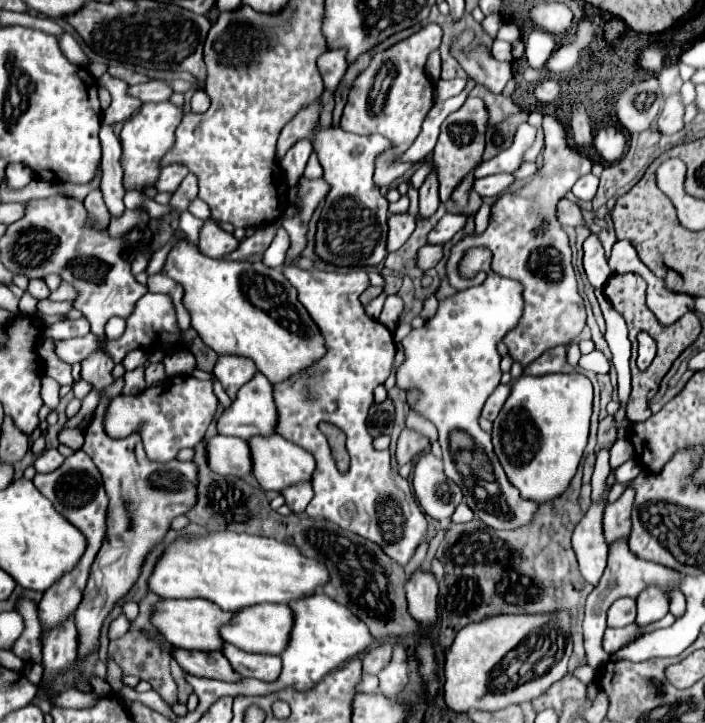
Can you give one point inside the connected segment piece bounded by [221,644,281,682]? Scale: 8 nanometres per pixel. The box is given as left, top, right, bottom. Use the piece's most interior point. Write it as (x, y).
(263, 667)

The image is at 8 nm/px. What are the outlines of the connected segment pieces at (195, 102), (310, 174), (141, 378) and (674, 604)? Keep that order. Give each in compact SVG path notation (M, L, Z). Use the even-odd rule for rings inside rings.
M197 90L193 94L193 98L191 98L191 110L197 112L197 114L201 114L201 112L207 112L207 108L209 108L209 96L205 92Z
M311 154L309 164L307 164L303 176L305 176L307 180L315 180L315 178L321 178L321 176L323 176L323 168L321 168L321 164L319 164L319 160L317 160L317 154Z
M143 366L125 372L125 388L123 394L139 394L141 390L145 390L145 374L143 374Z
M675 592L675 594L673 594L673 598L671 598L671 614L673 614L675 618L681 618L681 616L683 616L683 612L685 611L685 596L683 596L683 594L679 594L679 592Z

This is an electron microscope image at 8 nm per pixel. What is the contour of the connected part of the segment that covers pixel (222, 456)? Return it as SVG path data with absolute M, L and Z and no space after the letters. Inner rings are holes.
M215 434L213 438L205 440L205 450L207 464L217 474L231 474L239 478L251 474L251 452L245 440Z

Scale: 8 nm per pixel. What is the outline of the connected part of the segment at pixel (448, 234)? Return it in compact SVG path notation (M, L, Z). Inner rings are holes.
M445 214L439 224L429 232L429 242L431 244L445 244L449 242L459 230L465 228L467 216L465 214Z

